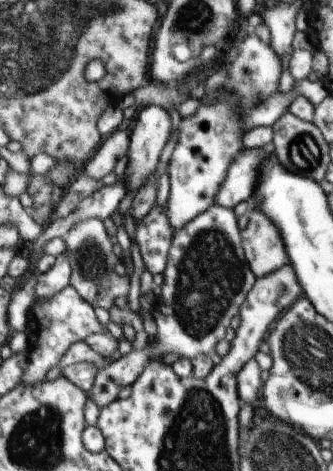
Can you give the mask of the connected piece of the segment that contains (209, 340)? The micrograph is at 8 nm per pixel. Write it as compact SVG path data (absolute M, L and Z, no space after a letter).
M214 204L204 213L189 221L182 229L174 232L167 257L166 269L163 271L164 282L161 285L161 295L156 297L150 311L156 322L157 331L155 339L148 343L143 350L131 350L116 361L108 361L106 366L100 368L96 374L89 395L96 405L102 409L118 399L118 393L126 386L136 381L146 364L154 357L162 357L174 352L179 357L188 358L214 351L216 344L224 340L226 331L230 327L230 320L238 315L247 293L252 289L257 277L250 269L245 258L241 230L238 228L238 219L234 210Z

